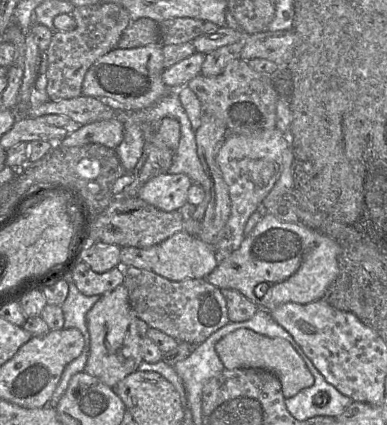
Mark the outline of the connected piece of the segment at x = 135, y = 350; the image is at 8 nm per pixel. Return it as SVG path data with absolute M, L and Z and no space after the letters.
M124 284L101 296L86 315L90 333L90 353L85 371L97 377L107 386L114 388L118 382L137 371L143 362L141 339L134 314Z

